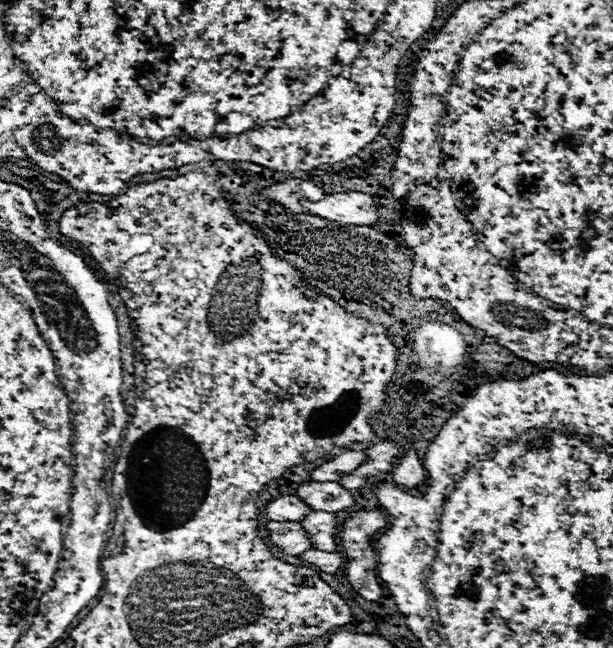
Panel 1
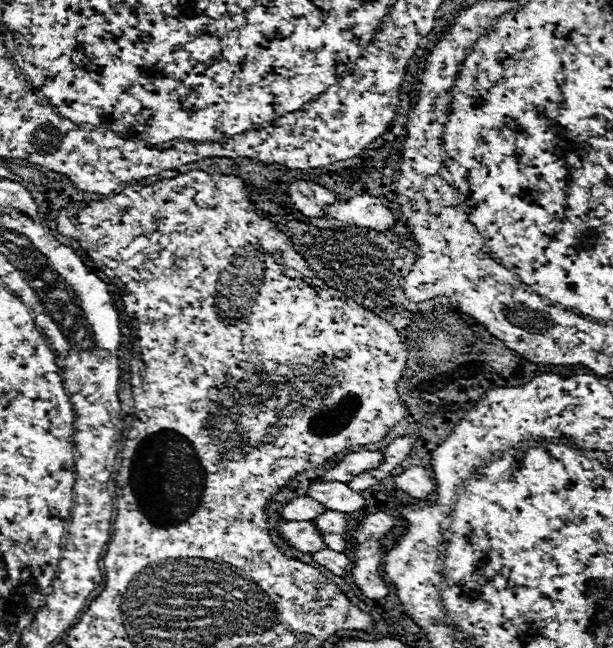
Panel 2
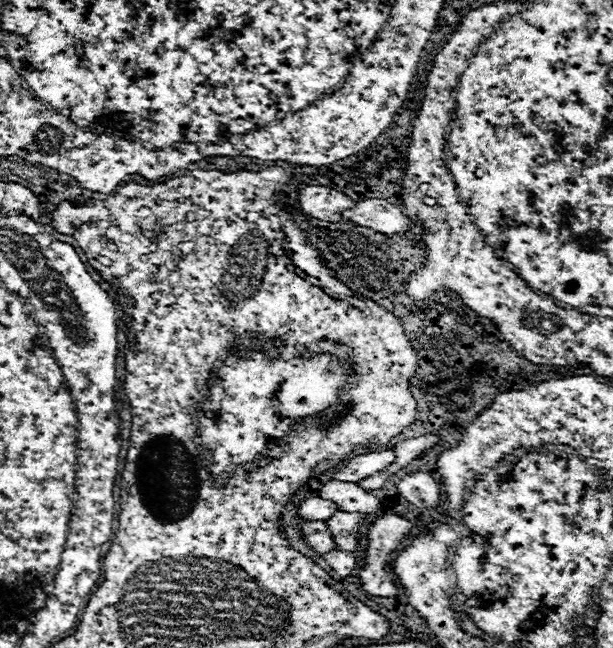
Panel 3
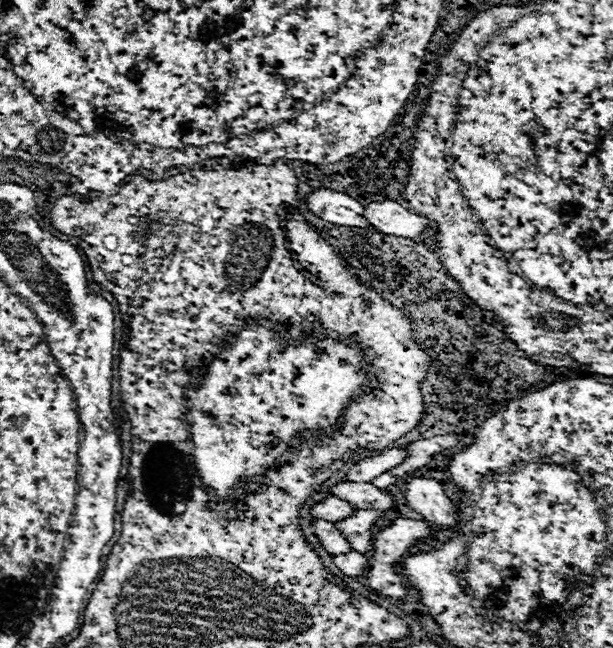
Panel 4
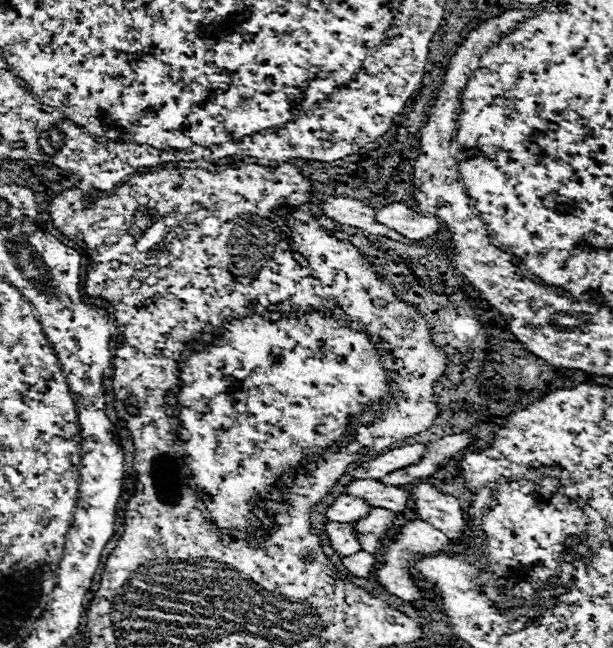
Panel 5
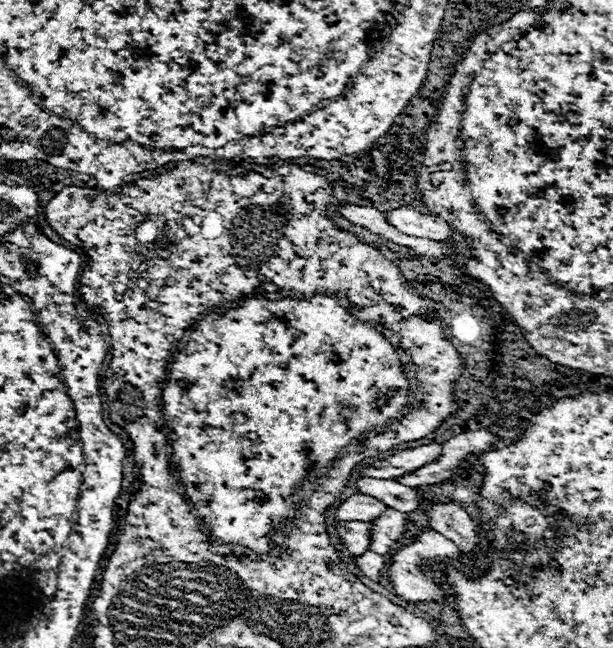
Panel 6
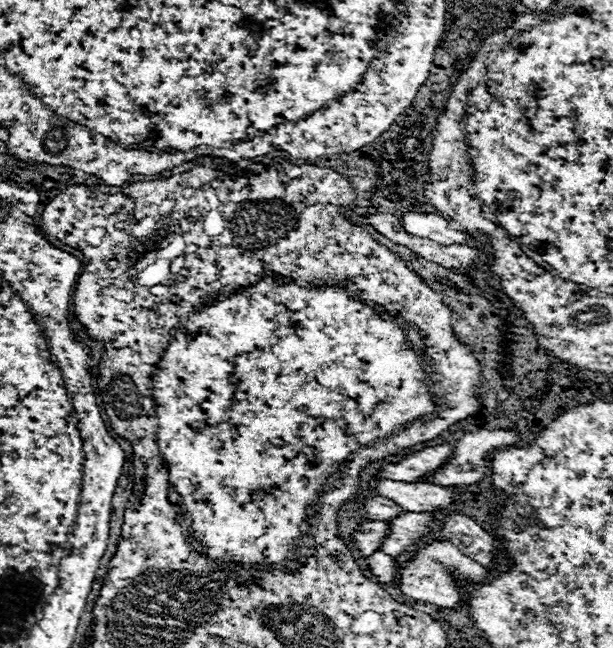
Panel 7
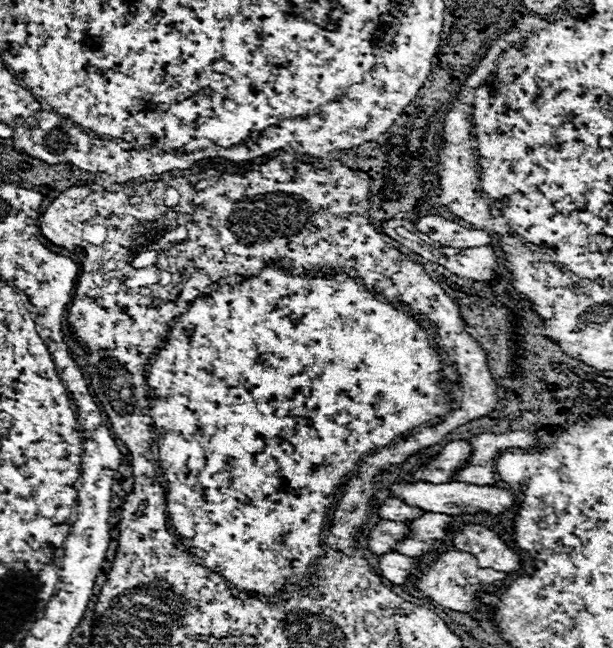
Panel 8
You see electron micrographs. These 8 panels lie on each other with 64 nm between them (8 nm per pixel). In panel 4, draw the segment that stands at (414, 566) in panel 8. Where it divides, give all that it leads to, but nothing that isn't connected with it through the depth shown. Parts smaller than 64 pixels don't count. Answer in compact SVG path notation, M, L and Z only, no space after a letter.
M350 550L348 554L332 556L332 562L346 576L362 576L366 572L366 568L368 568L368 558L364 554L360 554L360 552L354 552L354 550Z

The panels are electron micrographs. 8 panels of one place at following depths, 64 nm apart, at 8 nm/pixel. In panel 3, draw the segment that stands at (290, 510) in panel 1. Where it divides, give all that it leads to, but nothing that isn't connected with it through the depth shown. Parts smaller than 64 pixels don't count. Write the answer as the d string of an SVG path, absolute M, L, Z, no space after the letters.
M306 498L300 502L296 516L302 520L328 520L338 508L330 504L330 500L318 500L318 498Z

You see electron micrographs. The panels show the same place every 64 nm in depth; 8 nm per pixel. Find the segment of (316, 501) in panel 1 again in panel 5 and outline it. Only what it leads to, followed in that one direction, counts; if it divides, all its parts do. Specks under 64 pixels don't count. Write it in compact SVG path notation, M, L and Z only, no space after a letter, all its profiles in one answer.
M352 480L344 488L344 494L362 498L374 508L386 508L392 512L400 512L402 508L406 508L410 500L408 492L398 486L384 486L380 482L368 482L368 480Z

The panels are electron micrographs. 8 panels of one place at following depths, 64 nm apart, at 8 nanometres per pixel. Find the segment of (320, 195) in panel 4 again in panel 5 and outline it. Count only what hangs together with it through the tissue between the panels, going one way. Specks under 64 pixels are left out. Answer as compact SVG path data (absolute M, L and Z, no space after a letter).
M324 196L324 200L320 202L320 208L322 208L324 216L332 218L338 224L356 226L356 228L362 228L370 234L388 236L392 240L406 240L406 238L390 232L388 228L382 228L382 224L376 224L374 208L362 204L360 200L342 198L342 196Z

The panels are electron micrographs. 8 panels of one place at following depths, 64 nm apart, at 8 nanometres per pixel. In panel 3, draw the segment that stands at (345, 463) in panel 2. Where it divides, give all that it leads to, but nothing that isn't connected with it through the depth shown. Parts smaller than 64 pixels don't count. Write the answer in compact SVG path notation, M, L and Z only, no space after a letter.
M392 450L360 454L360 456L354 456L346 466L342 466L334 474L334 478L340 480L340 482L358 482L366 476L372 476L372 474L384 470L392 462L394 462L394 452Z

